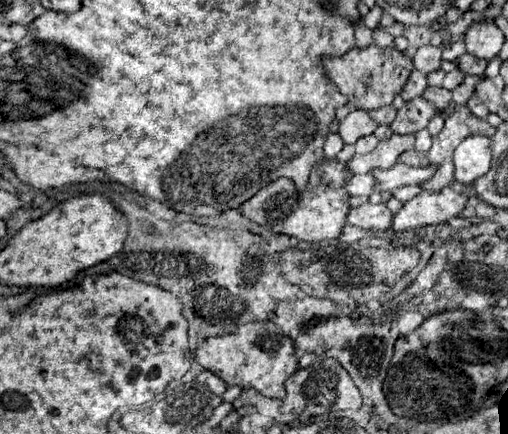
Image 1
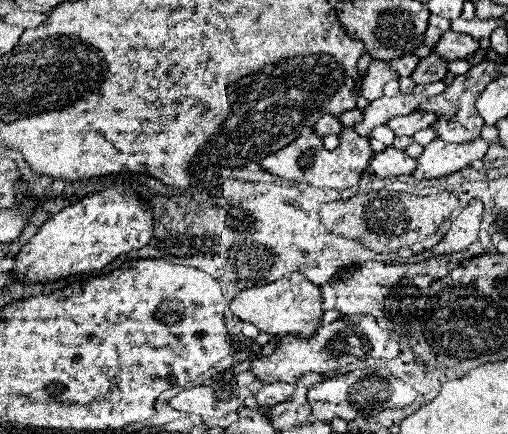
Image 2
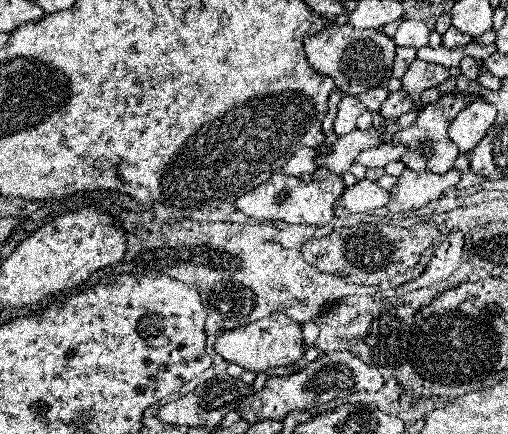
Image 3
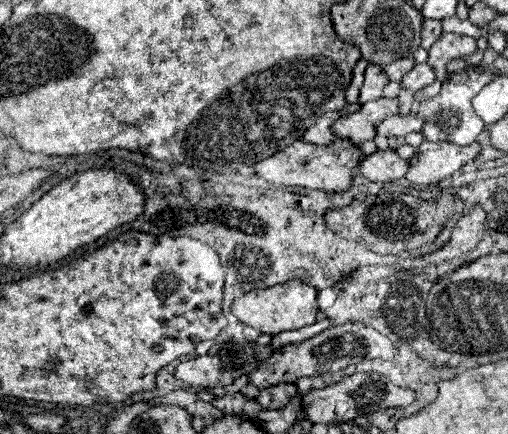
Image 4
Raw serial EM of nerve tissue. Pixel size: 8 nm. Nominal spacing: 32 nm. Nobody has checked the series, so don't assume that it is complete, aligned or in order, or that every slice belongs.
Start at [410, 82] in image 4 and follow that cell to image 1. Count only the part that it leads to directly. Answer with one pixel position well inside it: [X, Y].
[416, 116]

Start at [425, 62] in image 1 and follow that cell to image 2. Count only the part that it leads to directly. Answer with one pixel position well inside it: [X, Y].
[446, 2]

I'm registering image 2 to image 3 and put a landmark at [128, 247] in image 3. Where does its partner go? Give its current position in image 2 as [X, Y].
[152, 232]

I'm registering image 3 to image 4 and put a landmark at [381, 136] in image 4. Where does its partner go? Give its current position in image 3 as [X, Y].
[357, 167]

